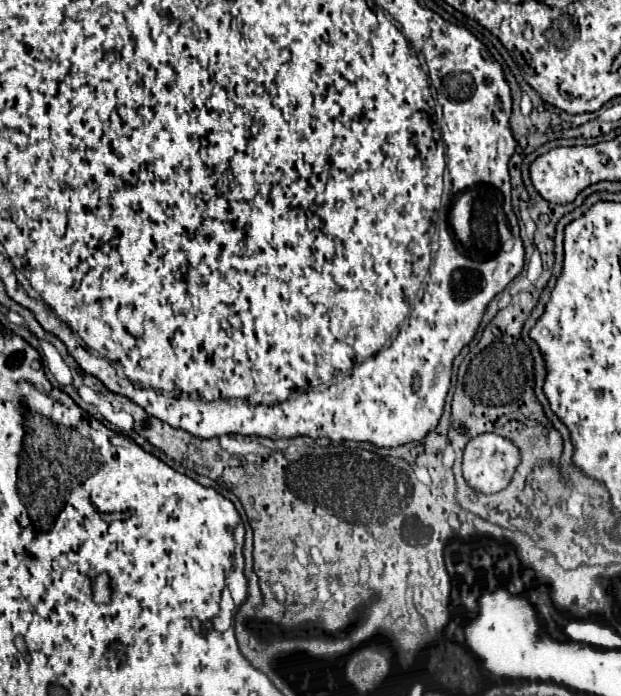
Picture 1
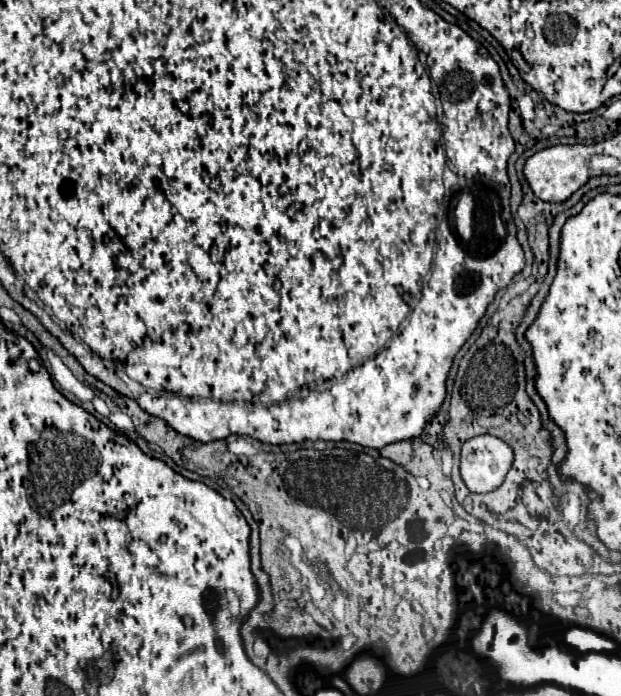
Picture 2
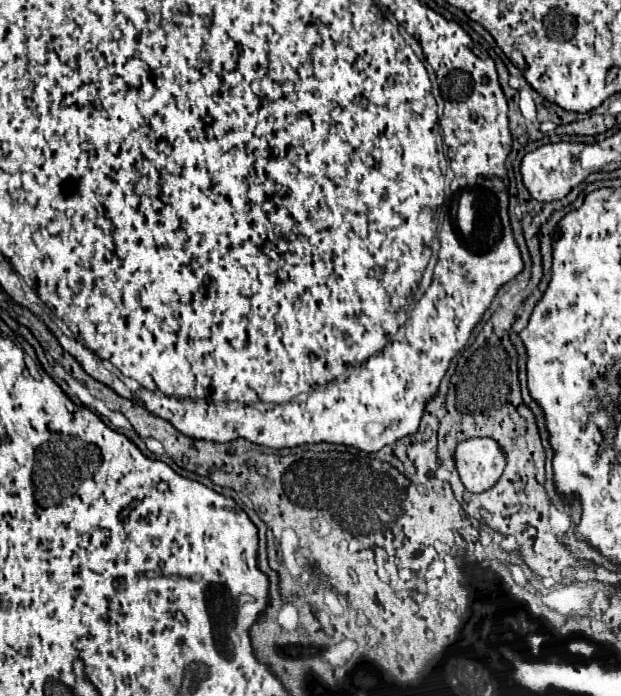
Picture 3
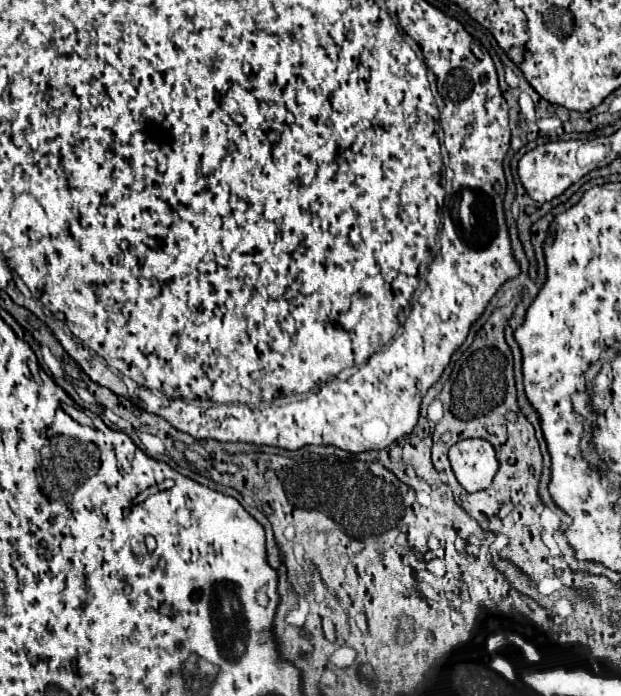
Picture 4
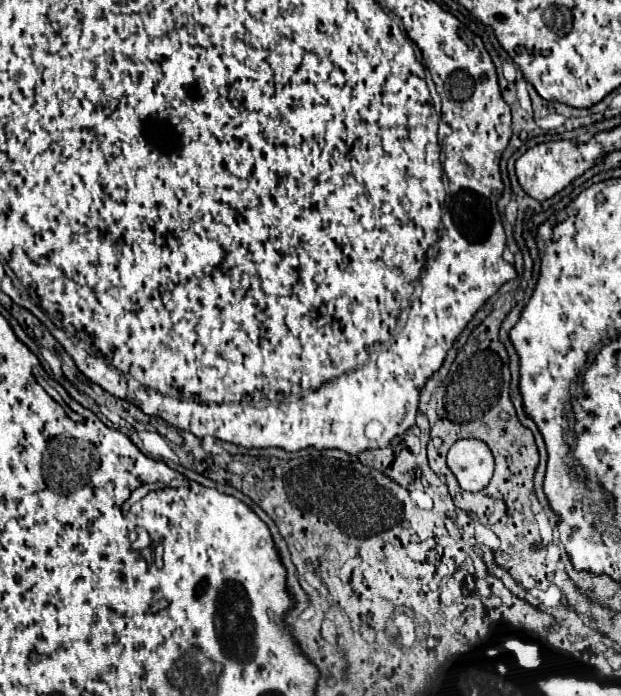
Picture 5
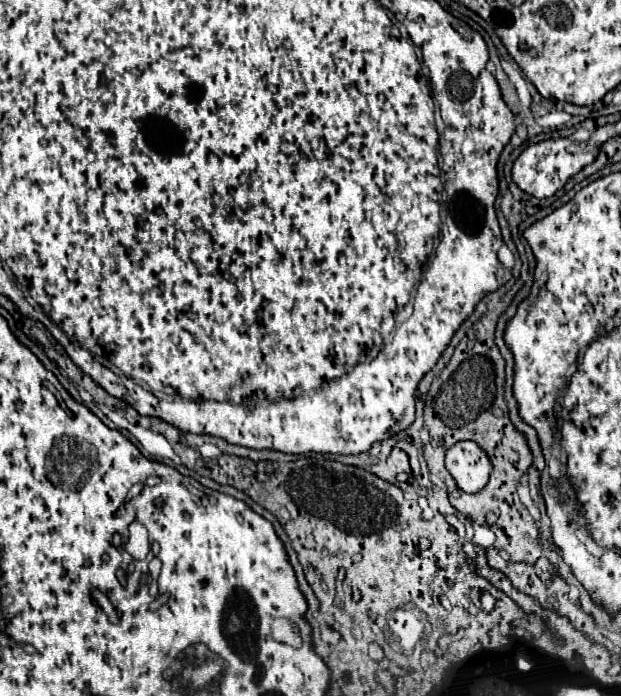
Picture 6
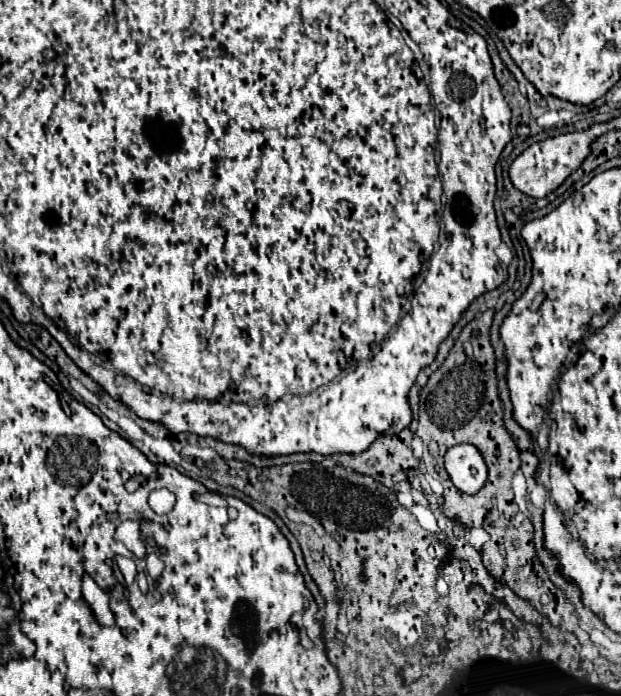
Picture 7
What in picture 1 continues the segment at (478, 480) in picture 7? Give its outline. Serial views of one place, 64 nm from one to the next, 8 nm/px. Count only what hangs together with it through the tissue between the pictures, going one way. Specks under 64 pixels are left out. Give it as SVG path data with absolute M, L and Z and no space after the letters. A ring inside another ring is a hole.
M480 434L474 440L470 440L464 450L464 478L470 488L484 494L504 490L510 484L518 464L520 464L520 450L508 438L502 438L498 434Z

